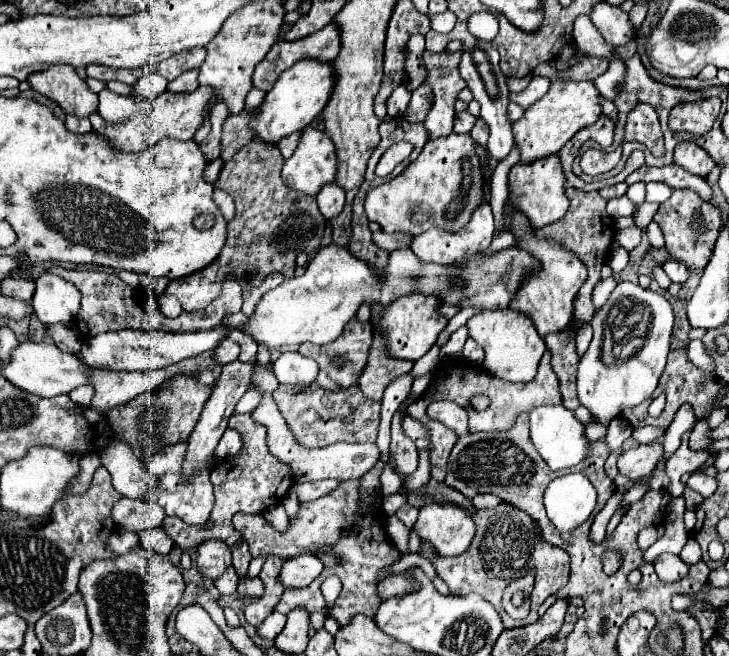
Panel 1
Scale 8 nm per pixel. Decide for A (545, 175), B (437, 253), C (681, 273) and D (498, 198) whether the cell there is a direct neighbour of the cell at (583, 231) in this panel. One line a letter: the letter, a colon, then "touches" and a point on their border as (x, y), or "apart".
A: touches (560, 217)
B: apart
C: apart
D: apart

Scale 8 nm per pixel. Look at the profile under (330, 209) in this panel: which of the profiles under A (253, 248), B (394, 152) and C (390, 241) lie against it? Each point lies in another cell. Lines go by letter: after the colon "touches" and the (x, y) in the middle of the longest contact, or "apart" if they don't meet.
A: touches (319, 209)
B: apart
C: apart

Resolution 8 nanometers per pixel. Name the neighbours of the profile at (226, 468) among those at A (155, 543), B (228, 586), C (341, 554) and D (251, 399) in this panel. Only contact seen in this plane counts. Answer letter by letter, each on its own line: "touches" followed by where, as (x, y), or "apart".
A: touches (168, 535)
B: touches (238, 577)
C: touches (239, 532)
D: touches (242, 413)

